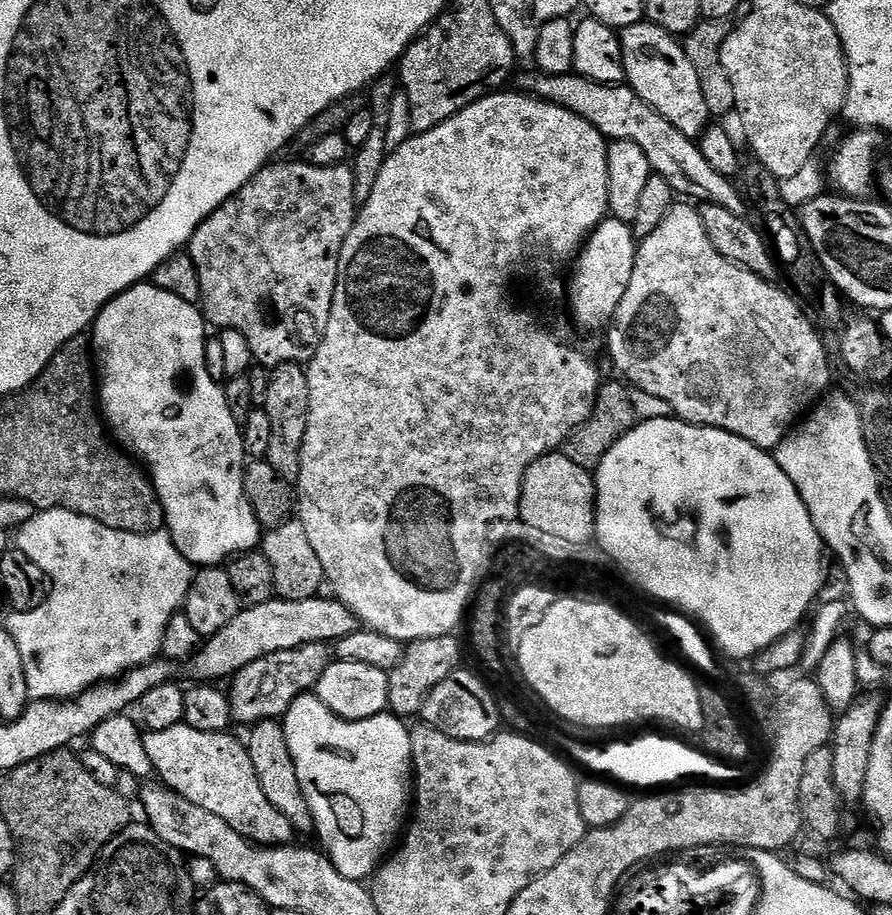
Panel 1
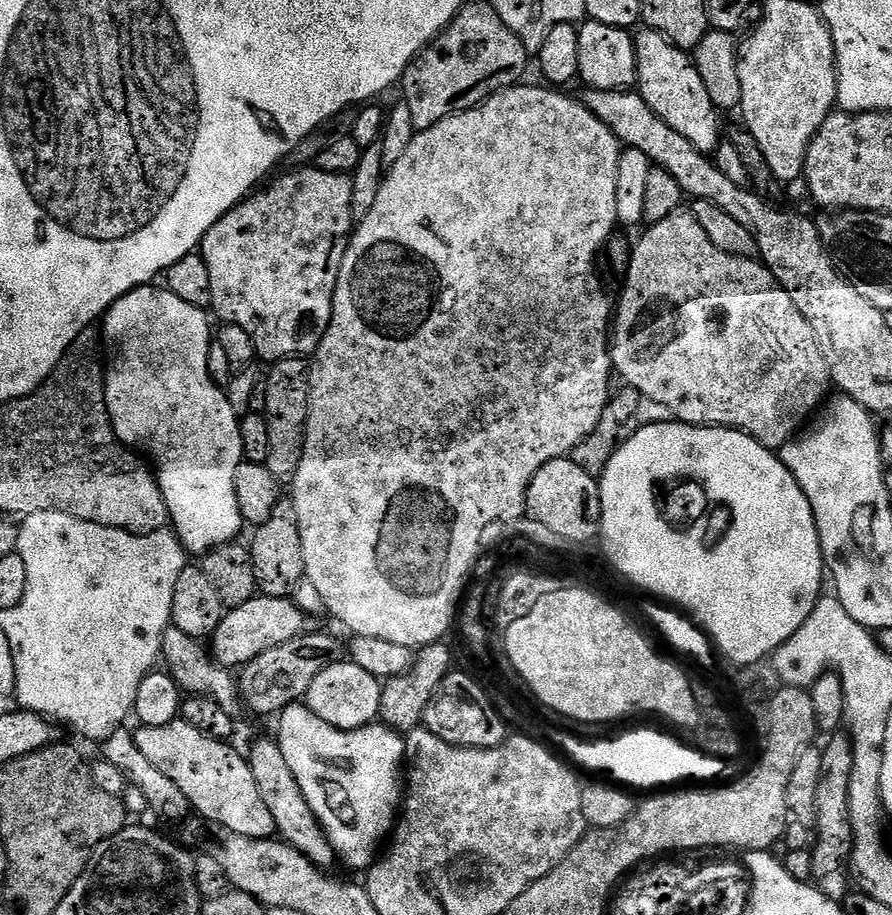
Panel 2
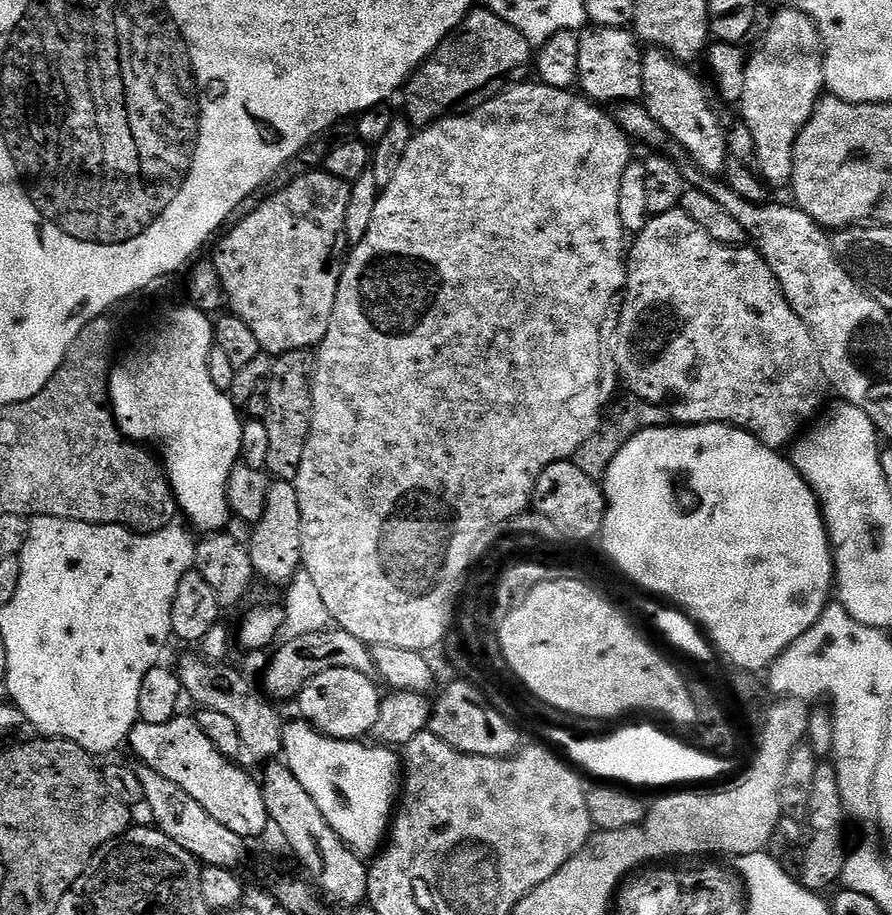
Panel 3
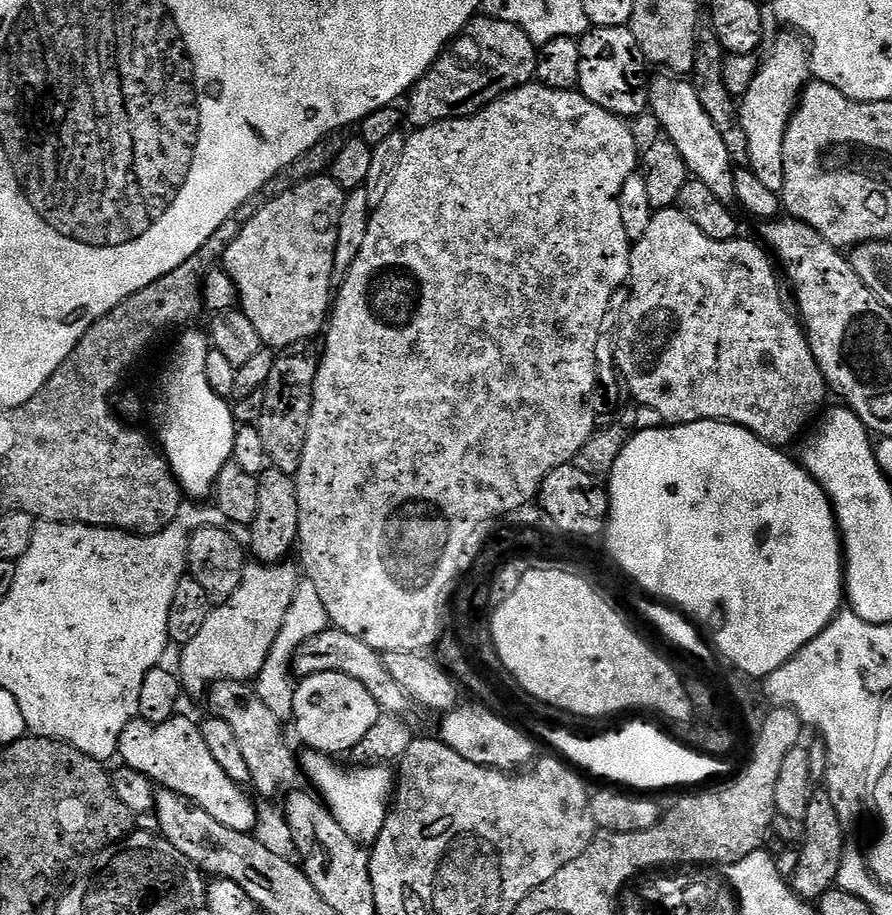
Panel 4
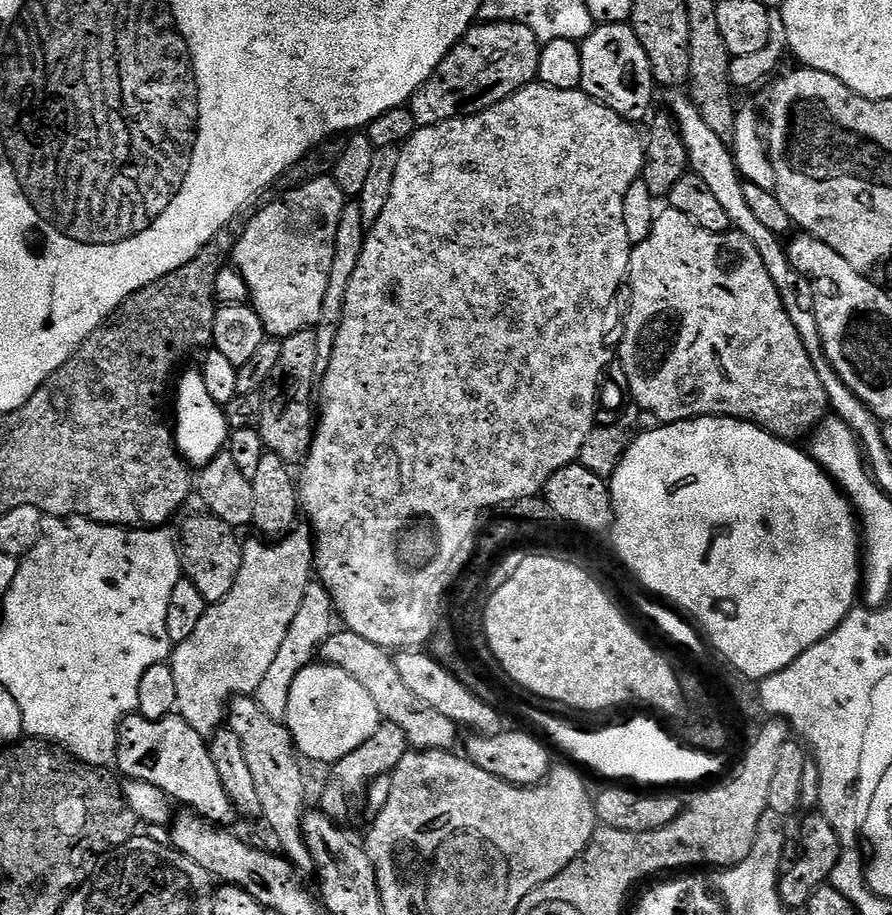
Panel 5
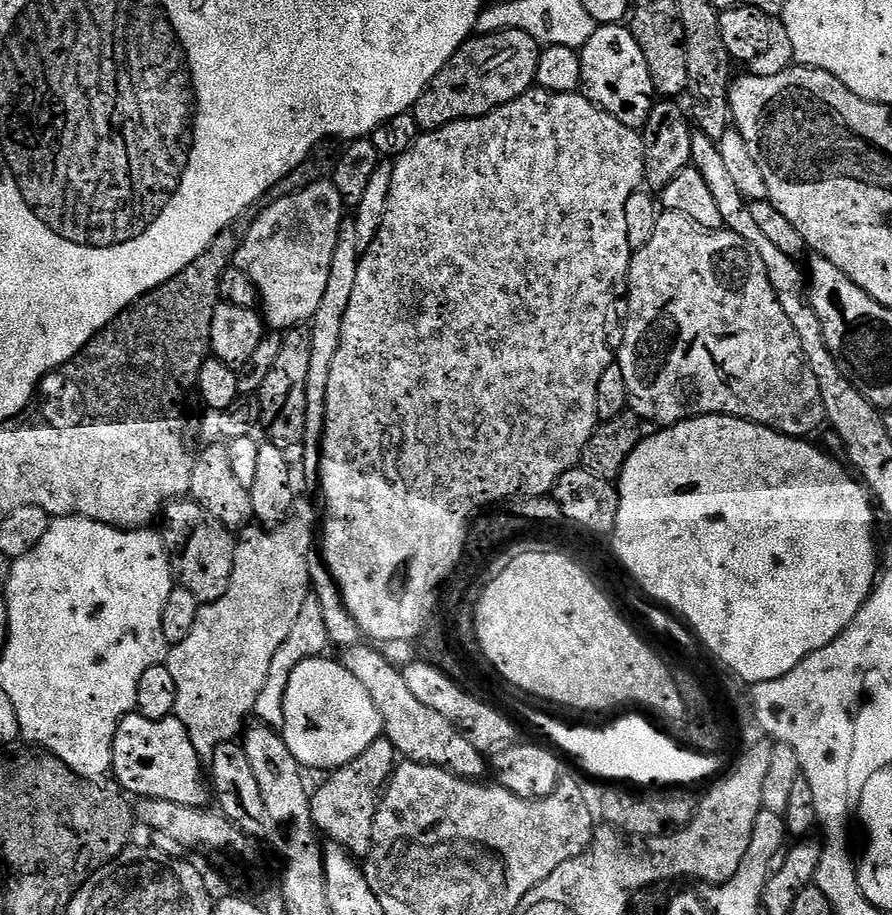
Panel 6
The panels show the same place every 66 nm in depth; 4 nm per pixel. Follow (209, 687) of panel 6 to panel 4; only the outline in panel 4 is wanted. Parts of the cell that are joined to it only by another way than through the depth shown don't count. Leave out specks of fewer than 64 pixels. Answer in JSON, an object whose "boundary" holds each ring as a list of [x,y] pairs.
{"boundary":[[[245,563],[238,590],[228,599],[219,601],[202,625],[202,631],[179,649],[178,675],[187,695],[189,692],[192,696],[203,697],[206,686],[218,680],[255,681],[278,637],[302,577],[293,564]]]}

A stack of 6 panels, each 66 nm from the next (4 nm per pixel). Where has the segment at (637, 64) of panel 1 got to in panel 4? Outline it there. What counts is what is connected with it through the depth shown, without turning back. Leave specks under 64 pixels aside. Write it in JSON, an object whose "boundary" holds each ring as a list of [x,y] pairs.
{"boundary":[[[656,74],[651,77],[648,86],[648,106],[651,115],[656,115],[663,135],[674,146],[678,146],[678,154],[682,154],[682,162],[686,162],[689,173],[698,182],[703,182],[722,202],[731,205],[736,199],[734,194],[734,161],[730,158],[730,150],[726,150],[726,142],[722,142],[722,134],[718,134],[710,114],[698,99],[698,90],[691,79],[671,74]]]}

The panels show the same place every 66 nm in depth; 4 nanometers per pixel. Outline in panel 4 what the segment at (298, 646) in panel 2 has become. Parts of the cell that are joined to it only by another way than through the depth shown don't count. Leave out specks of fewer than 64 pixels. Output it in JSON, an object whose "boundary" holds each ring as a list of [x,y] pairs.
{"boundary":[[[329,626],[320,634],[315,634],[314,638],[309,638],[302,643],[296,651],[294,672],[300,678],[327,672],[346,674],[350,678],[362,682],[362,686],[366,686],[366,690],[370,690],[370,698],[374,698],[374,702],[384,714],[404,714],[404,711],[410,707],[406,690],[402,690],[402,686],[398,686],[398,682],[394,682],[390,670],[386,670],[383,655],[375,652],[370,646],[366,646],[366,642],[362,642],[362,638],[354,638],[354,634],[346,634],[346,630],[335,626]]]}

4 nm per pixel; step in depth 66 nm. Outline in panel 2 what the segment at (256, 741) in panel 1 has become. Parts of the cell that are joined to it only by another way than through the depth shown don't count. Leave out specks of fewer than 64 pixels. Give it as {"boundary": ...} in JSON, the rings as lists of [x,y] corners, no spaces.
{"boundary":[[[275,739],[260,740],[253,746],[252,752],[247,753],[248,764],[254,770],[254,782],[258,786],[258,794],[262,794],[262,802],[270,809],[274,817],[274,826],[279,839],[284,843],[294,846],[314,866],[325,870],[332,870],[338,864],[338,857],[326,830],[318,822],[314,810],[306,802],[306,794],[302,794],[302,786],[298,786],[298,778],[290,770],[286,762],[286,754],[282,754],[279,743]]]}

